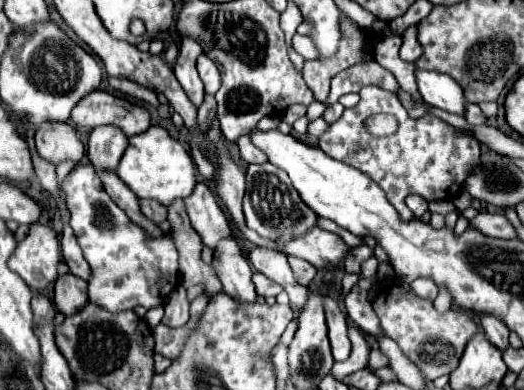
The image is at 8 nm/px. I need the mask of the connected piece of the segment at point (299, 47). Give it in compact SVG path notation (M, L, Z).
M294 35L292 37L292 47L294 47L294 51L296 53L300 53L304 59L318 59L318 51L316 51L316 47L314 47L314 43L308 39L308 37L304 37L304 35Z

